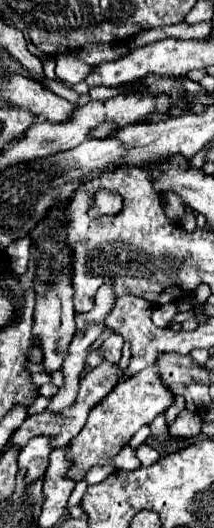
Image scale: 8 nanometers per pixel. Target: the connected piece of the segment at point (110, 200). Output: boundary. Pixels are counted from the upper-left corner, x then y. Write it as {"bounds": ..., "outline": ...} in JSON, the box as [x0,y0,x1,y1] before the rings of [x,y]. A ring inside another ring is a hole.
{"bounds":[89,191,123,217],"outline":[[[99,191],[95,197],[95,205],[91,207],[89,215],[99,217],[99,215],[113,215],[119,213],[123,209],[123,203],[119,199],[117,193],[109,193],[109,191]]]}

